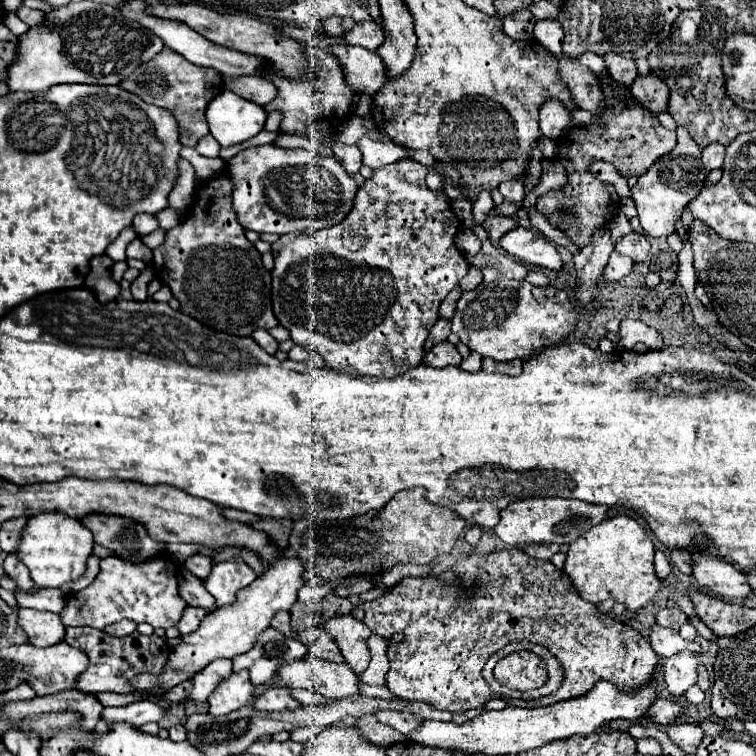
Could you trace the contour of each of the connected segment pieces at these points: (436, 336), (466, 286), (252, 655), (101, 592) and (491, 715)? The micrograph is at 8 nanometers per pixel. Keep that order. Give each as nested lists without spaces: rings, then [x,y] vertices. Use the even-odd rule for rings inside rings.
[[[439,318],[439,320],[435,322],[435,326],[431,328],[431,334],[429,334],[427,342],[425,342],[425,350],[429,350],[431,346],[435,346],[435,344],[441,342],[441,340],[447,340],[449,334],[451,334],[451,320]]]
[[[469,266],[469,272],[467,272],[467,276],[459,282],[459,286],[461,286],[463,292],[467,292],[467,290],[477,288],[481,282],[483,282],[483,274],[481,274],[481,270],[475,268],[475,266]]]
[[[267,628],[257,636],[255,646],[249,652],[233,658],[233,672],[249,670],[253,686],[259,686],[275,678],[277,666],[303,658],[305,654],[307,650],[299,640],[287,638],[275,628]]]
[[[107,556],[99,562],[99,574],[95,582],[77,594],[71,594],[61,610],[63,626],[93,626],[105,628],[107,624],[129,618],[133,622],[147,622],[153,628],[171,628],[175,626],[183,610],[187,608],[185,600],[177,594],[177,564],[171,560],[155,558],[143,566],[133,566],[117,556]],[[107,608],[111,608],[107,612]],[[111,614],[111,618],[109,618]]]
[[[657,680],[637,690],[637,694],[621,694],[613,684],[599,682],[587,696],[555,702],[551,706],[539,706],[539,708],[507,706],[505,710],[483,712],[465,724],[425,720],[415,732],[407,734],[407,738],[417,744],[435,746],[443,750],[461,750],[465,754],[517,754],[521,750],[533,750],[537,746],[543,746],[549,740],[569,738],[571,734],[595,732],[599,726],[617,718],[637,720],[657,700],[655,690],[657,690]]]

